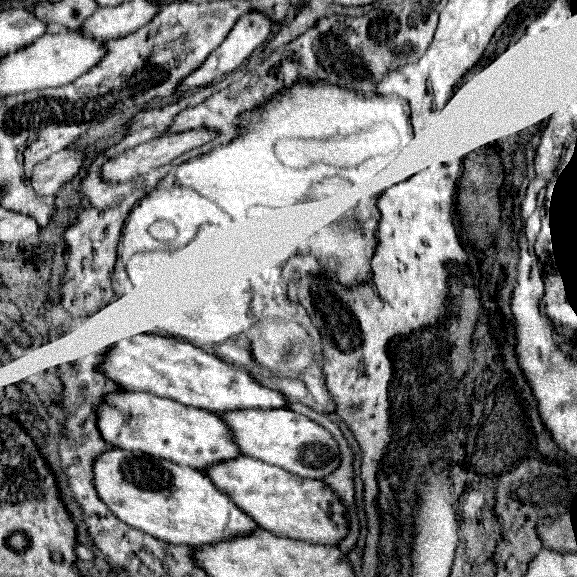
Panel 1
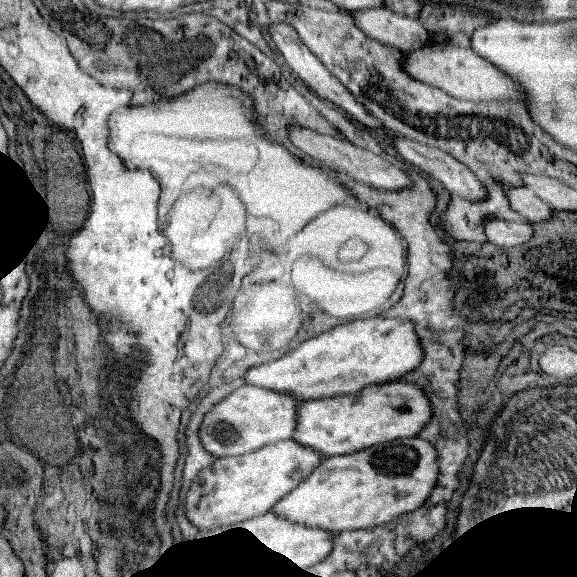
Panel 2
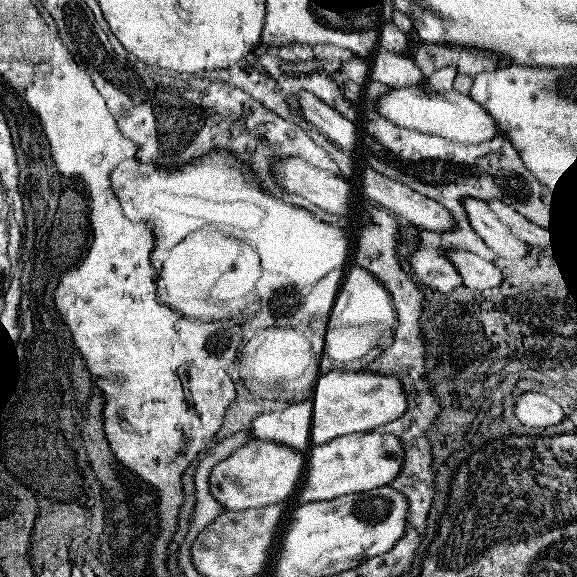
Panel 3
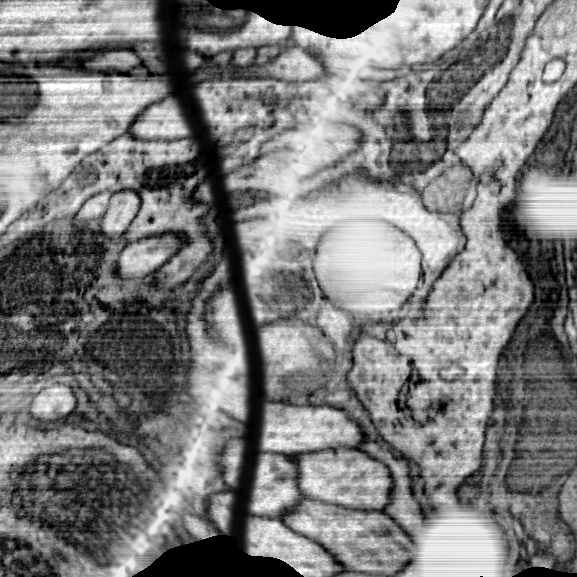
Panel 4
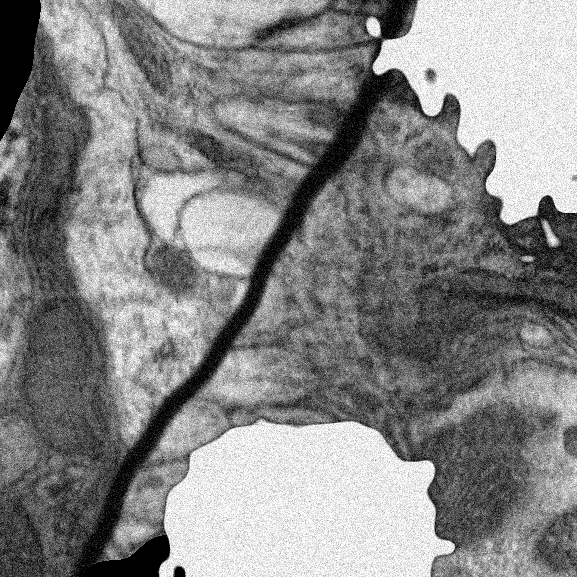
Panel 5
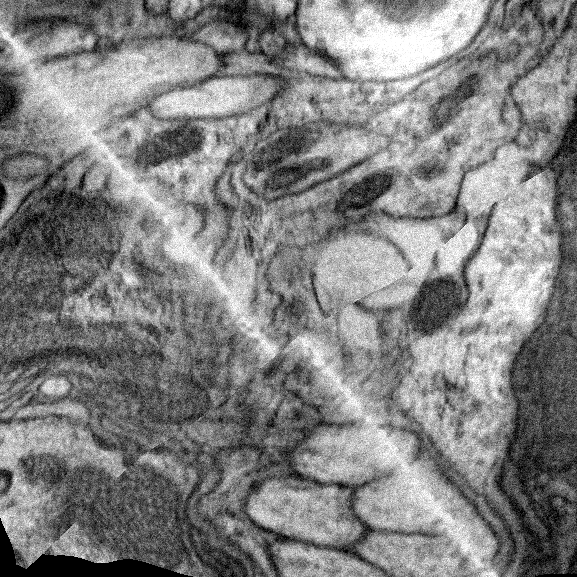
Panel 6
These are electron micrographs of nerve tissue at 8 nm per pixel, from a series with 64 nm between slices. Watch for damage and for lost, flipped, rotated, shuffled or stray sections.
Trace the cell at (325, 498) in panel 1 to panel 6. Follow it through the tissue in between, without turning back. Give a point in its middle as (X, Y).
(430, 564)

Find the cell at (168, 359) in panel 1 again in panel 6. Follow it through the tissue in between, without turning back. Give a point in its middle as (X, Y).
(333, 455)

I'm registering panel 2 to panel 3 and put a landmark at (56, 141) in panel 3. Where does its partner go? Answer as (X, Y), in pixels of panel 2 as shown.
(32, 106)

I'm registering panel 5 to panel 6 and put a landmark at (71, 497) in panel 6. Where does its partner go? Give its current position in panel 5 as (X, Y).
(500, 452)

